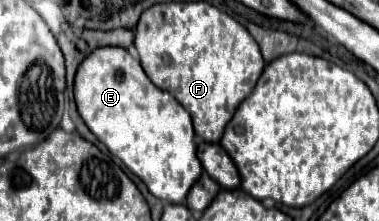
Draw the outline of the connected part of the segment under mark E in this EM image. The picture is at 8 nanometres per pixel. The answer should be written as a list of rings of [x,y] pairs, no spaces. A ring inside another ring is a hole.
[[[109,47],[97,49],[81,69],[77,69],[75,77],[75,101],[79,115],[83,117],[89,131],[115,155],[119,157],[129,171],[133,171],[147,189],[161,201],[167,203],[185,203],[189,189],[197,183],[203,173],[201,161],[197,159],[195,131],[191,125],[191,115],[171,97],[171,93],[155,87],[145,75],[141,63],[129,55],[125,49]]]

